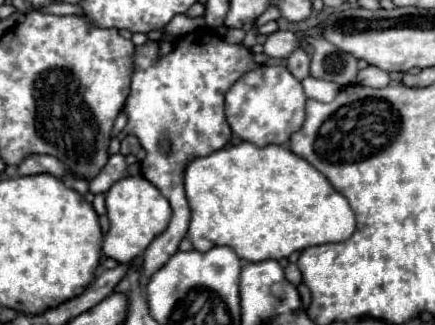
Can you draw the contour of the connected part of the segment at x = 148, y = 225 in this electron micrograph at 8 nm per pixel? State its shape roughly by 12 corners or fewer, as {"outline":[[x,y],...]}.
{"outline":[[142,175],[106,193],[102,251],[130,263],[168,227],[168,201]]}

